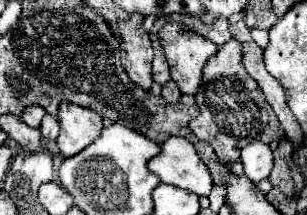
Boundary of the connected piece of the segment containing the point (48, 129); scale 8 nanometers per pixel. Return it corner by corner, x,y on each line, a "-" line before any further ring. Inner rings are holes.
45,114
39,130
41,130
41,134
43,134
43,140
55,140
57,134
59,134
57,116
53,116
53,114

